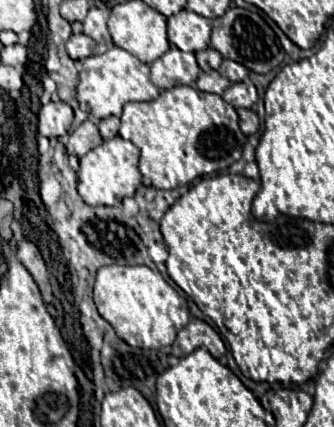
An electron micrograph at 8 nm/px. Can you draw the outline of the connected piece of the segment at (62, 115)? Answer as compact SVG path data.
M58 101L58 103L48 103L40 109L38 113L38 133L52 139L52 137L64 137L68 135L72 127L74 113L70 105Z

